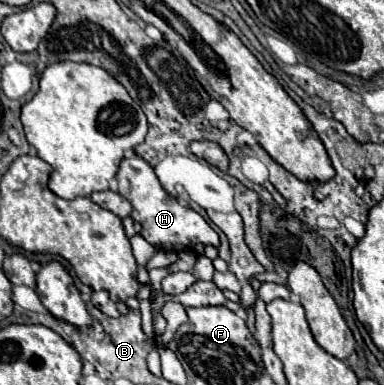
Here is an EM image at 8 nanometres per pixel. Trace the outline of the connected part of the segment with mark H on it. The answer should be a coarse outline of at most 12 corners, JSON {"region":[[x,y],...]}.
{"region":[[137,155],[123,159],[117,193],[155,249],[219,247],[219,235],[161,187]]}

